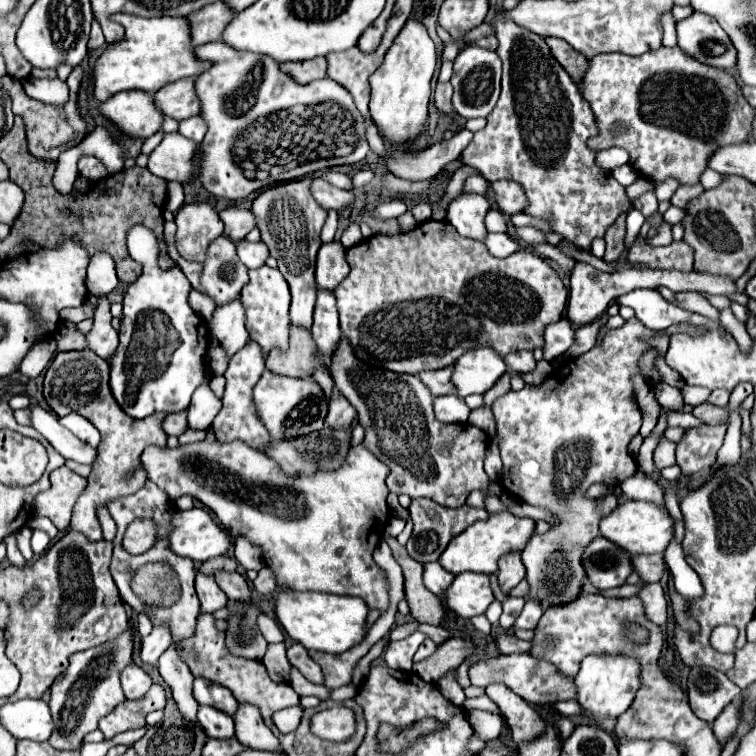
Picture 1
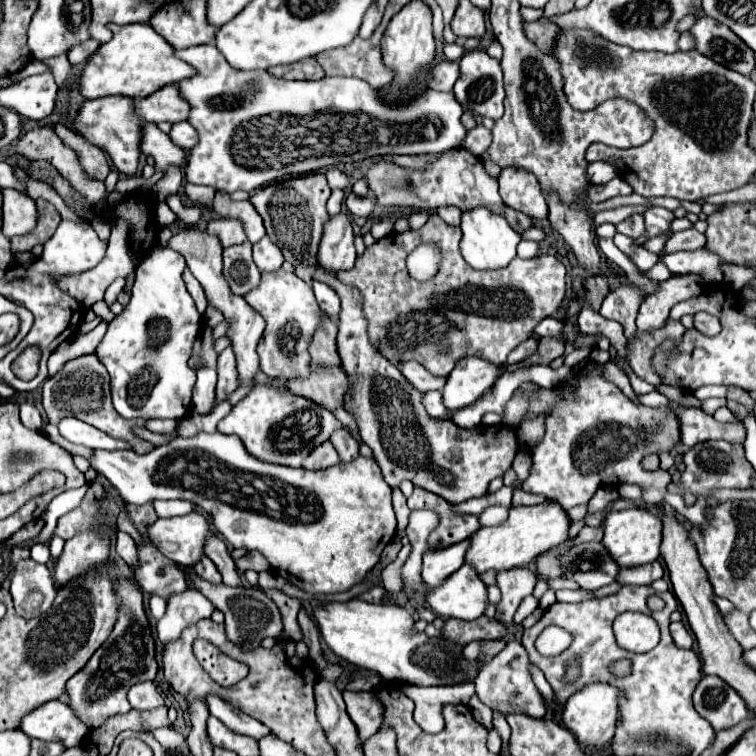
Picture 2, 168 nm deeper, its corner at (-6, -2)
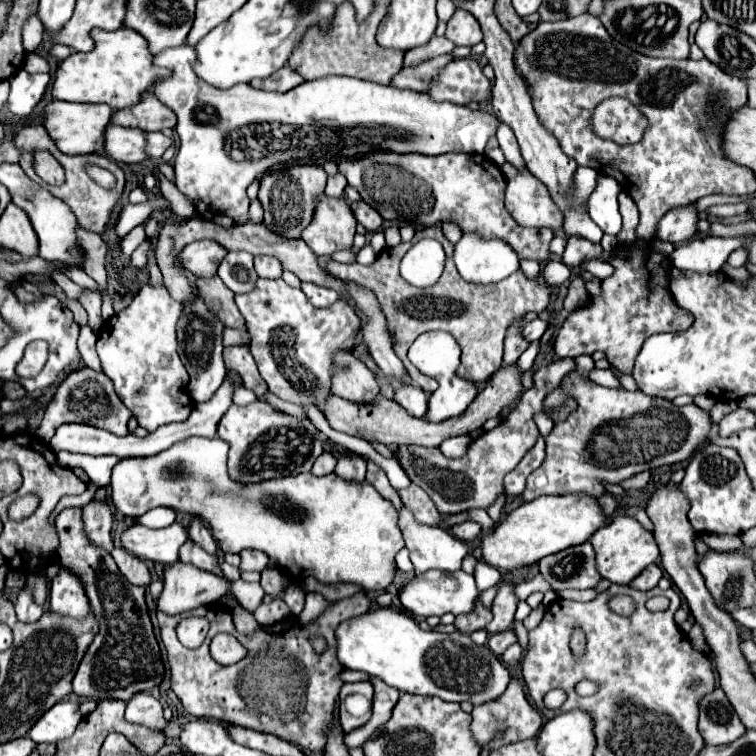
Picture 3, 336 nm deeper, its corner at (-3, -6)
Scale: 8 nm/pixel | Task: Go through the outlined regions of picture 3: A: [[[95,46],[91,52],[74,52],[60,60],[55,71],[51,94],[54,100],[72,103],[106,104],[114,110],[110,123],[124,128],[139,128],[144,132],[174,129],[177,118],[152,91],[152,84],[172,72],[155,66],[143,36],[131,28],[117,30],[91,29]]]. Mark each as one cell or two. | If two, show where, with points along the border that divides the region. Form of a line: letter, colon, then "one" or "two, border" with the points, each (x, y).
A: two, border (151, 89), (146, 89), (133, 104), (114, 111)

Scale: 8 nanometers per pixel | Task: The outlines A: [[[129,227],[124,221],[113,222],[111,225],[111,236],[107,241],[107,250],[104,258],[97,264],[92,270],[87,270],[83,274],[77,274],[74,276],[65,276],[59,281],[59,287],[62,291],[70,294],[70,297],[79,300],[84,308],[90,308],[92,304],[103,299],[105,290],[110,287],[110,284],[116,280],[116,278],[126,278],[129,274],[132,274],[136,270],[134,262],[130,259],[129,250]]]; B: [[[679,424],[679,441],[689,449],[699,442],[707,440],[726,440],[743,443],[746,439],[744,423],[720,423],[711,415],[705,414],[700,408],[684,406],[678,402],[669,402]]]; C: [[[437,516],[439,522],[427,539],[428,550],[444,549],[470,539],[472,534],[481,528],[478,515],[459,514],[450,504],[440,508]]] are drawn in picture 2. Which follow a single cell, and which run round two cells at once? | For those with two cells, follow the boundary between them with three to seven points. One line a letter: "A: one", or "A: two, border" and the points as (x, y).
A: one
B: one
C: one

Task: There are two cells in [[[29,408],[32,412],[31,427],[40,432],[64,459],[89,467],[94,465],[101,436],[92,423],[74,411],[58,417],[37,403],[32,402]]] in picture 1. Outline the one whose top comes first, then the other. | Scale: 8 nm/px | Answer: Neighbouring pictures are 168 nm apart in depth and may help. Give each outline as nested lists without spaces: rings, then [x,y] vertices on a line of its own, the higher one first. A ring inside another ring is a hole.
[[[33,402],[29,408],[32,412],[31,427],[40,432],[64,459],[70,459],[89,467],[94,465],[98,454],[97,448],[82,442],[67,428],[61,426],[58,422],[59,417],[53,411],[44,410],[40,405]]]
[[[70,411],[64,417],[59,417],[59,424],[67,428],[76,438],[82,440],[89,446],[97,448],[101,441],[101,436],[95,426],[92,425],[86,418],[80,416],[74,411]]]

